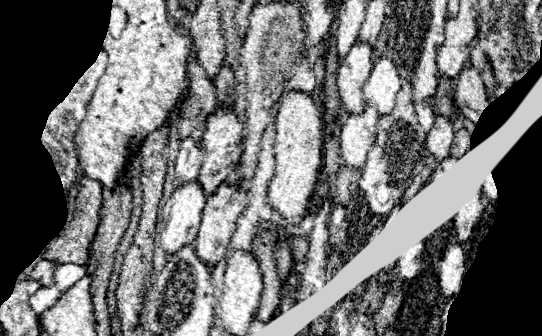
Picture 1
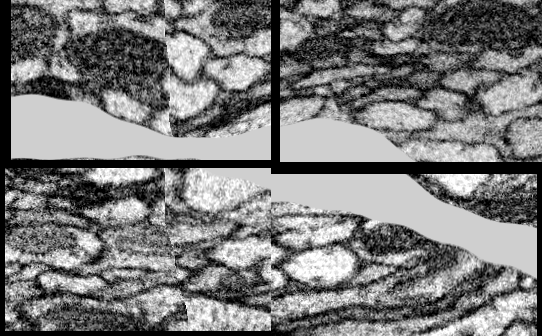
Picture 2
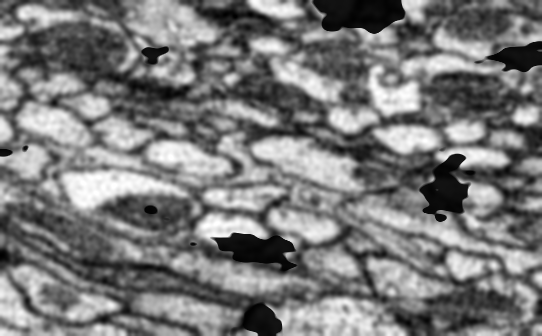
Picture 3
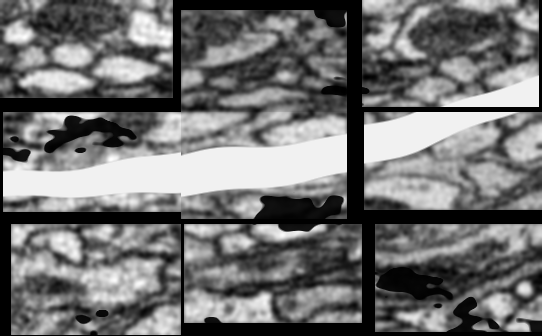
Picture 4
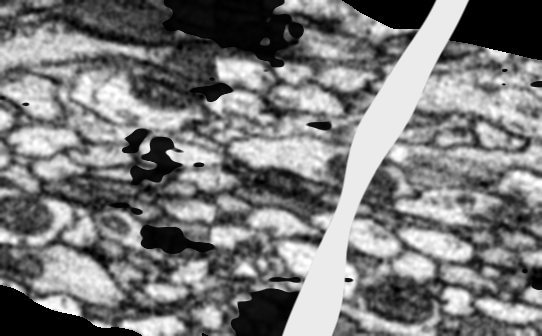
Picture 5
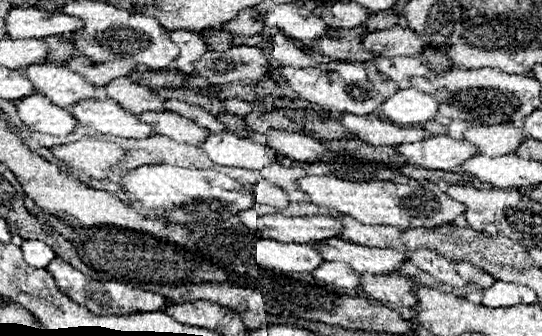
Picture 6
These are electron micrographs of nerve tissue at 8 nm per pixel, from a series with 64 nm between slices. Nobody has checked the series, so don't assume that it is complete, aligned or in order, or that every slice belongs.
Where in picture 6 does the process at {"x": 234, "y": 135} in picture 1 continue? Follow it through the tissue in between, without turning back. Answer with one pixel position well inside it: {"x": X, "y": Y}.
{"x": 385, "y": 261}

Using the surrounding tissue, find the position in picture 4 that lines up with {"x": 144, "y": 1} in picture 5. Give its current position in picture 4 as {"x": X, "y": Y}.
{"x": 393, "y": 302}

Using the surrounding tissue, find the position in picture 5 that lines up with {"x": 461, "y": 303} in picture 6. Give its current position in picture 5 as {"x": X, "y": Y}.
{"x": 462, "y": 112}

